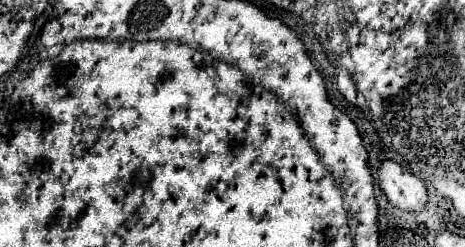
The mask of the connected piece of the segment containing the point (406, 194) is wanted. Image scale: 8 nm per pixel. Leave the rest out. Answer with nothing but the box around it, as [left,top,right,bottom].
[379,161,429,213]

